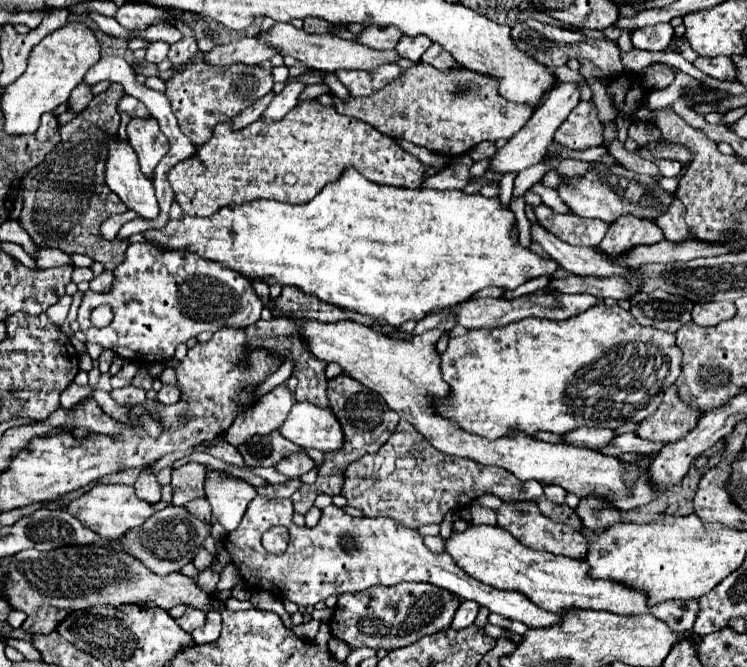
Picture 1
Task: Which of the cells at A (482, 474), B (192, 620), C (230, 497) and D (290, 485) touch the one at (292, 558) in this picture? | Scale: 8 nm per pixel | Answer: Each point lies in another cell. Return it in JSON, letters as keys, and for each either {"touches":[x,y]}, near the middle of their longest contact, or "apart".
{"A":{"touches":[393,519]},"B":"apart","C":{"touches":[242,515]},"D":{"touches":[273,497]}}

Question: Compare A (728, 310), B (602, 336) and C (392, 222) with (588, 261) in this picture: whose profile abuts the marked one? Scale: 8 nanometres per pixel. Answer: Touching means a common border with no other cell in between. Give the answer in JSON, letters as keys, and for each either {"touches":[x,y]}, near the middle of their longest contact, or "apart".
{"A":"apart","B":"apart","C":{"touches":[555,261]}}

